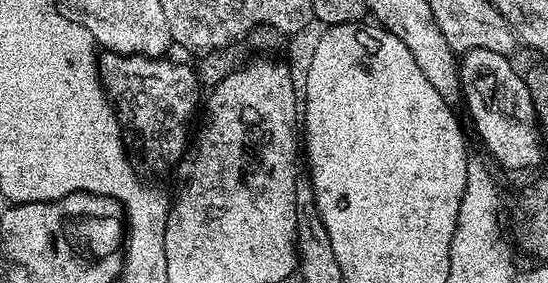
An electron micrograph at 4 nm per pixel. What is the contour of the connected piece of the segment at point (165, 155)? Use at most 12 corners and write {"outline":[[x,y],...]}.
{"outline":[[99,55],[116,117],[175,167],[202,87],[171,57]]}

